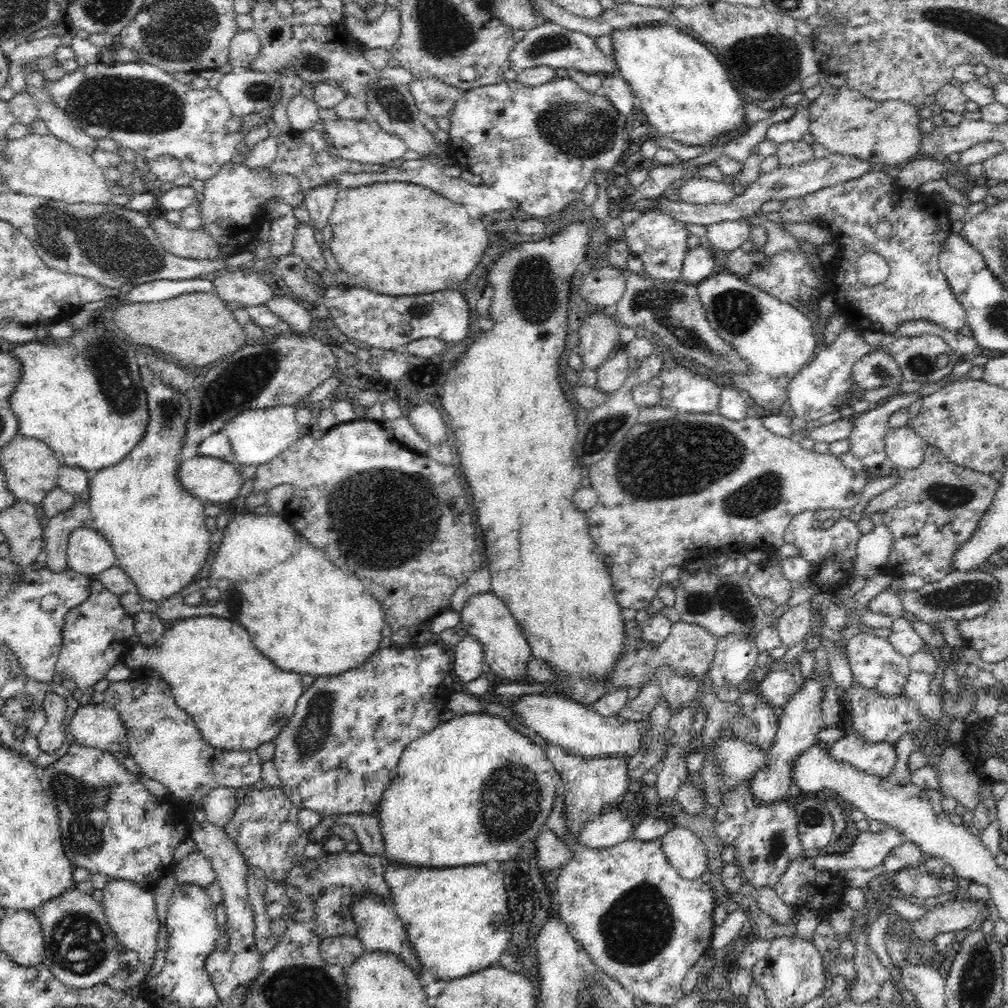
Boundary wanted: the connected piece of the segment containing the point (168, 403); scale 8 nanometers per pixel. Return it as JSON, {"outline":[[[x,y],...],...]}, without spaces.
{"outline":[[[148,368],[142,370],[142,382],[147,392],[149,421],[143,440],[118,464],[101,468],[89,479],[90,528],[99,532],[116,551],[117,564],[136,585],[141,600],[154,600],[161,604],[167,598],[180,592],[185,586],[196,581],[200,567],[213,554],[210,536],[204,519],[202,501],[182,487],[176,475],[182,461],[188,416],[190,416],[190,393],[185,388],[170,388],[160,382]]]}

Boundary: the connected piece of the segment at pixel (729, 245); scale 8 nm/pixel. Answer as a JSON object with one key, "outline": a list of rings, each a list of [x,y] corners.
{"outline":[[[725,220],[706,225],[708,240],[726,252],[736,250],[750,238],[750,225],[744,221]]]}

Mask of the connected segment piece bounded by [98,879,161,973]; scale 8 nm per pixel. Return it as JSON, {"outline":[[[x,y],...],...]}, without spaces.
{"outline":[[[110,879],[98,895],[105,911],[105,919],[122,949],[136,951],[141,973],[153,963],[161,920],[156,915],[156,902],[152,892],[129,880]]]}

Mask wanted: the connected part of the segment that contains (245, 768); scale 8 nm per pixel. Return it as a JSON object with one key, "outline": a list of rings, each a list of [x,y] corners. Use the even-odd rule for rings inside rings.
{"outline":[[[140,677],[134,682],[110,682],[104,690],[103,703],[116,709],[127,730],[129,755],[141,773],[162,783],[169,794],[201,809],[204,798],[216,788],[249,787],[261,779],[264,762],[251,751],[225,751],[208,744],[194,726],[192,718],[180,710],[169,684],[162,678]]]}

